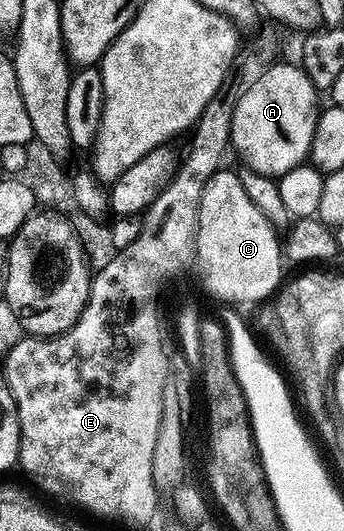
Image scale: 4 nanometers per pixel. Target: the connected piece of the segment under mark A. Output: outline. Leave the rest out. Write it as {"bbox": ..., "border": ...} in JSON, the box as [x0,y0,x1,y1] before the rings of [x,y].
{"bbox":[230,62,317,178],"border":[[[277,62],[268,68],[258,82],[244,89],[234,110],[230,144],[240,151],[244,159],[241,161],[273,178],[281,178],[292,168],[303,165],[309,159],[316,129],[316,96],[317,89],[312,87],[303,67]]]}

